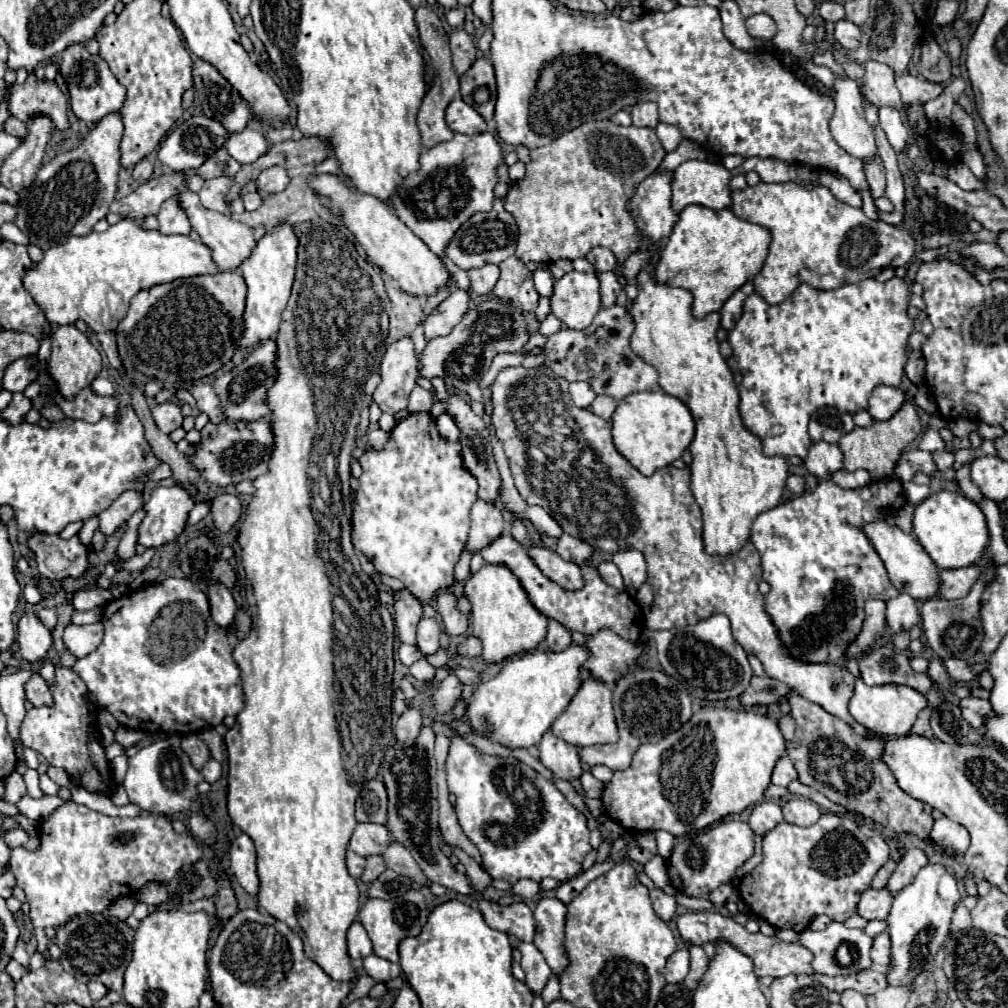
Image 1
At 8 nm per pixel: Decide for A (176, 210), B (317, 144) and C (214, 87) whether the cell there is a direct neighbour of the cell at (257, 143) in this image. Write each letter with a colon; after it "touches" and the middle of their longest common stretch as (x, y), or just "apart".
A: apart
B: touches (258, 157)
C: touches (239, 131)

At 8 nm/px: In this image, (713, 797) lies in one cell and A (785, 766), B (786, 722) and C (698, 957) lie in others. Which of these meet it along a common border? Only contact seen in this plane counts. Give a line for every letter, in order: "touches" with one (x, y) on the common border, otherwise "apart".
A: touches (775, 766)
B: touches (781, 732)
C: apart

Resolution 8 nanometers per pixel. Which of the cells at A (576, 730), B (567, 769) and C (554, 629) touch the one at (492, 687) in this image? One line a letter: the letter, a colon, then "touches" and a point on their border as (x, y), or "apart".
A: touches (566, 707)
B: touches (542, 735)
C: touches (562, 649)

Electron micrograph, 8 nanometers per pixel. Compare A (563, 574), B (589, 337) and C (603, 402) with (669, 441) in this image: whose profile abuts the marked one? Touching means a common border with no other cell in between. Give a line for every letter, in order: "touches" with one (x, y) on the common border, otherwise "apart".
A: apart
B: touches (638, 391)
C: touches (614, 411)

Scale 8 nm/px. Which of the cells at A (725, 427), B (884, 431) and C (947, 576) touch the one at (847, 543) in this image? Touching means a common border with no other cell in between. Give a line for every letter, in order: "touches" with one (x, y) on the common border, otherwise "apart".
A: touches (761, 513)
B: touches (882, 478)
C: apart

